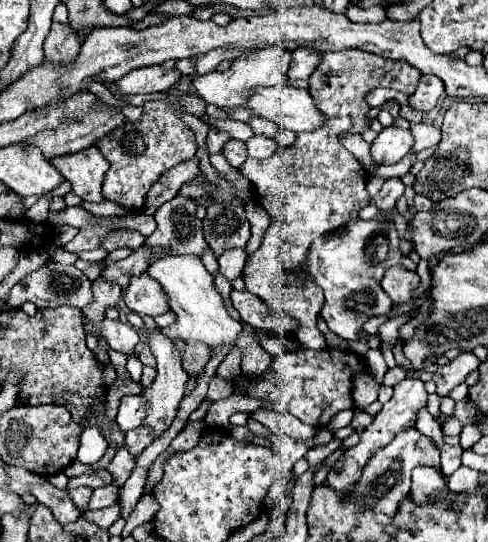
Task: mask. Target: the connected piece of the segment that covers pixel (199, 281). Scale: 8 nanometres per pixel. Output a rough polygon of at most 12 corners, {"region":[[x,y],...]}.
{"region":[[198,256],[150,264],[178,316],[170,340],[202,342],[212,356],[242,324],[224,310]]}

